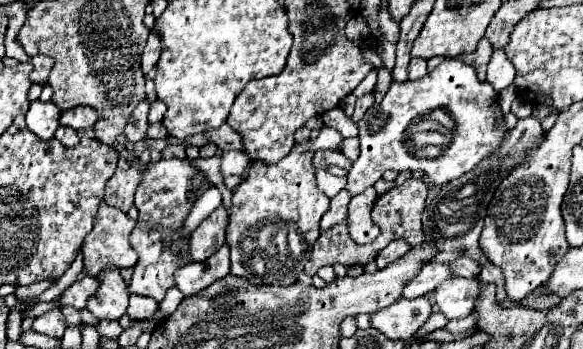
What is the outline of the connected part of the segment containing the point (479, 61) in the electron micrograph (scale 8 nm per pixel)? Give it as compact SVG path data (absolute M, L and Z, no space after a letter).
M482 39L480 45L478 45L478 51L470 53L470 55L460 55L458 59L472 65L476 69L476 75L480 81L486 79L486 67L488 67L488 61L490 61L490 55L492 55L492 47L490 47L490 41L488 39Z

